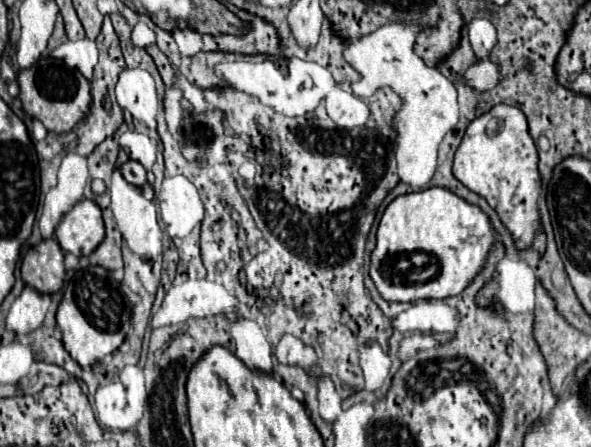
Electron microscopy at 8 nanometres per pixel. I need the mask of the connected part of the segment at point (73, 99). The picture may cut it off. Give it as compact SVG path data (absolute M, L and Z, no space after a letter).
M42 58L36 66L20 70L18 84L24 112L38 118L50 132L70 132L90 108L90 82L78 70L72 70L54 58Z

